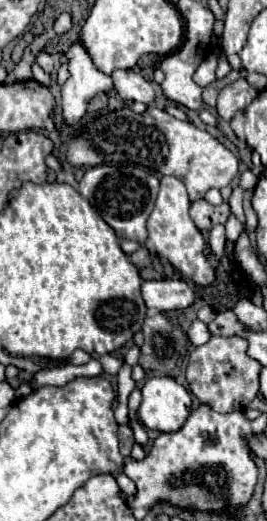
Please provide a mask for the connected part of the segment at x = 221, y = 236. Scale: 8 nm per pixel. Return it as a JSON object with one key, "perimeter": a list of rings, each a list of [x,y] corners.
{"perimeter":[[[217,224],[213,226],[211,234],[209,234],[209,244],[211,244],[211,250],[215,254],[223,254],[223,246],[225,246],[225,226],[223,224]]]}

